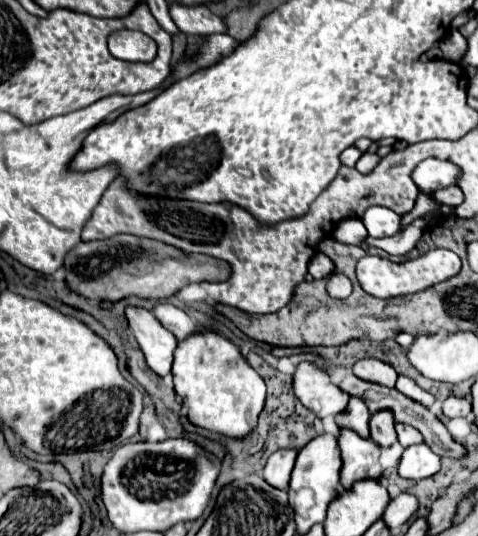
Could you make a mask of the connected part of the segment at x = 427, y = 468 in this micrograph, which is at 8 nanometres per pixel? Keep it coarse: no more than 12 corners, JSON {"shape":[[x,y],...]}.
{"shape":[[425,444],[405,448],[399,476],[431,478],[441,470],[441,458]]}

